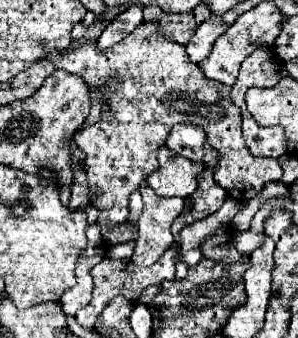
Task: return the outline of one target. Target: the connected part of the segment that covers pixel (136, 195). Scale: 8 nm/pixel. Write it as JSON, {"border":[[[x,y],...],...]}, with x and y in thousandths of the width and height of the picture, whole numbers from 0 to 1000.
{"border":[[[456,562],[440,577],[440,595],[433,595],[433,648],[419,654],[433,672],[440,666],[460,666],[460,648],[473,642],[473,612],[480,612],[480,601],[473,601],[473,571]]]}

